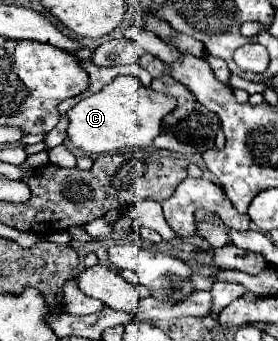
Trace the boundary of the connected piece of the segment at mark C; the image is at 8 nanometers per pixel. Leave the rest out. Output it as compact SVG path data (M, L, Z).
M119 75L107 83L99 93L81 99L67 111L67 137L83 155L113 153L123 147L151 147L153 139L161 133L163 117L175 109L175 99L145 89L135 77Z

